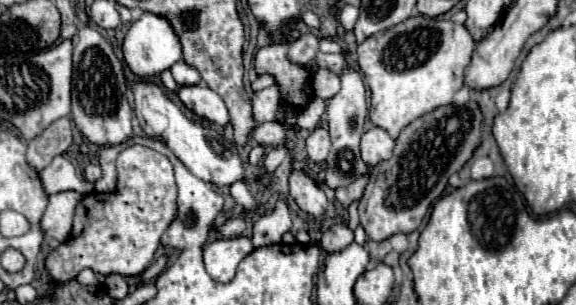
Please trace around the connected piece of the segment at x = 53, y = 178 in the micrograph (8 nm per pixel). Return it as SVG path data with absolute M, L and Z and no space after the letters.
M66 155L56 156L52 162L39 173L41 177L41 183L43 183L43 189L47 195L53 195L53 193L59 193L59 191L67 191L67 189L73 189L73 191L91 191L93 183L77 177L77 171L75 171L75 165L70 161Z

